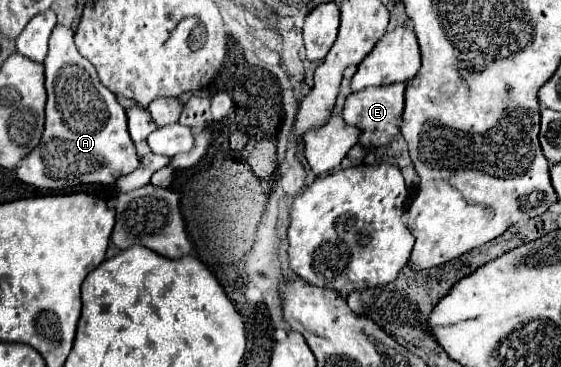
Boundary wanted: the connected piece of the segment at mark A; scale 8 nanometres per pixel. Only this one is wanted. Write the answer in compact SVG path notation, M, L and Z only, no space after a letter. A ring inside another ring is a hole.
M55 26L51 32L49 54L45 58L45 88L49 96L45 108L45 132L41 144L27 158L23 158L17 168L17 178L21 182L45 190L61 190L77 184L115 184L117 178L127 176L139 168L141 160L127 132L125 110L117 102L115 94L101 84L97 70L77 52L73 42L73 30L67 26Z

